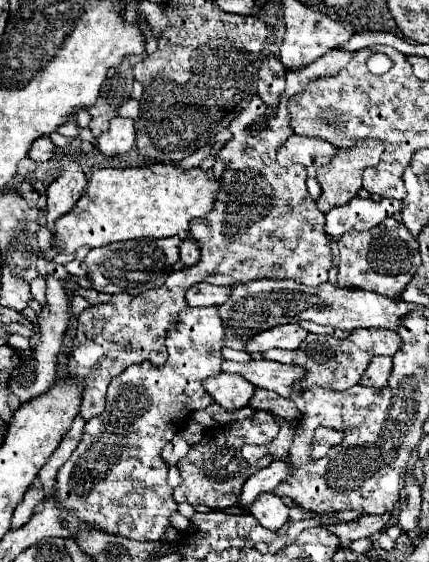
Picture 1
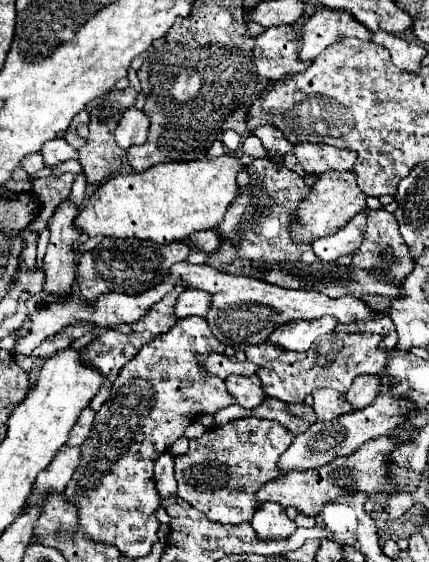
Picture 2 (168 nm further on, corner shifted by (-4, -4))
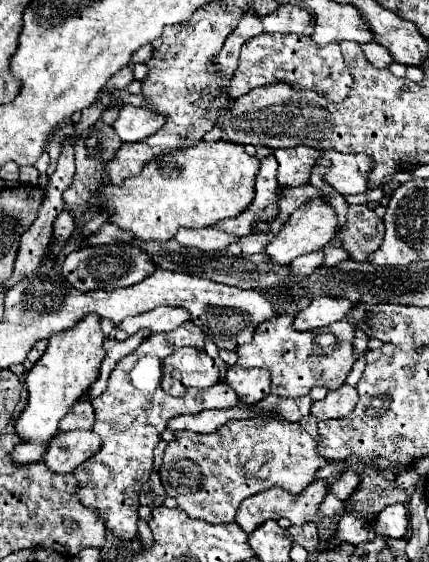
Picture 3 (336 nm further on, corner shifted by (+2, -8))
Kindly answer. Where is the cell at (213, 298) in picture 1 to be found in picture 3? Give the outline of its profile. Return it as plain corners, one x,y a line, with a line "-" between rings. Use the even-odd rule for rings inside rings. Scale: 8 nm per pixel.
162,306
160,310
152,310
148,314
140,314
134,318
126,318
118,328
126,334
134,334
138,328
148,328
152,332
170,332
188,320
188,312
180,310
180,306

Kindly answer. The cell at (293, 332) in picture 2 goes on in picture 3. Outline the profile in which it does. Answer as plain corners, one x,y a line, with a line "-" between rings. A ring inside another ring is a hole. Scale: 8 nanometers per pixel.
316,298
310,302
308,308
300,310
300,314
294,318
294,330
308,332
324,328
340,318
344,318
350,312
352,304
346,298

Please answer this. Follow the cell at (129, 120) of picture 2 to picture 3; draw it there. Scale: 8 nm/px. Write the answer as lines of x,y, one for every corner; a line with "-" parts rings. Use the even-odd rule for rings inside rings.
130,104
120,108
118,118
112,124
122,142
138,142
142,138
152,136
162,126
164,126
164,116
160,118
160,114
148,108
136,108

